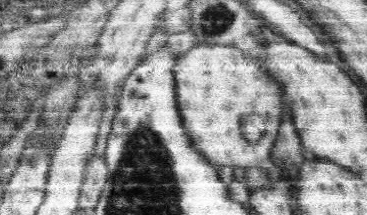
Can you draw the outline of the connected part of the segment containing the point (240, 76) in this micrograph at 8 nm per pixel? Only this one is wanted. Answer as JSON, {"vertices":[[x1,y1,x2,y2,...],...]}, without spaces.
{"vertices":[[236,44,194,45,179,56,175,66,175,79,179,107,184,114,184,124,195,147,215,164,232,166,256,166,268,164,271,148,279,135,285,104,283,80,271,72,266,57]]}

